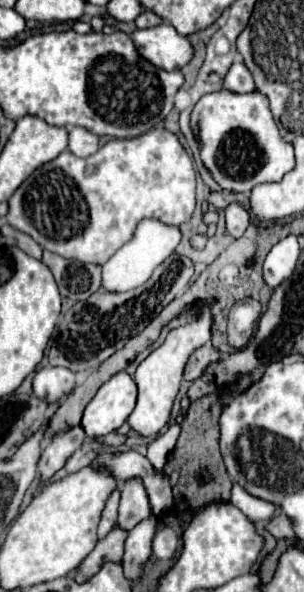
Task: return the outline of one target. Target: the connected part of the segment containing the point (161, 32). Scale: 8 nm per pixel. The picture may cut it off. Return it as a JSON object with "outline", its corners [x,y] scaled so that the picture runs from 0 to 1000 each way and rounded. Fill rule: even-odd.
{"outline":[[[553,39],[493,49],[447,49],[428,66],[461,96],[539,120],[599,117],[632,100],[632,76]]]}

